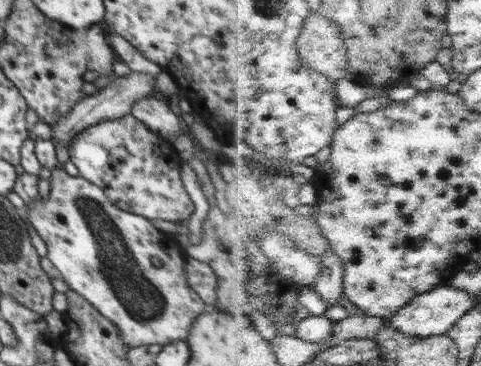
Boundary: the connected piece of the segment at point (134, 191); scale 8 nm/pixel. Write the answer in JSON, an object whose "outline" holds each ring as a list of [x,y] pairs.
{"outline":[[[132,115],[85,128],[73,138],[68,150],[70,161],[79,169],[79,177],[95,184],[117,208],[149,220],[161,218],[183,223],[196,220],[193,201],[175,164],[177,160],[167,160],[171,144]]]}

